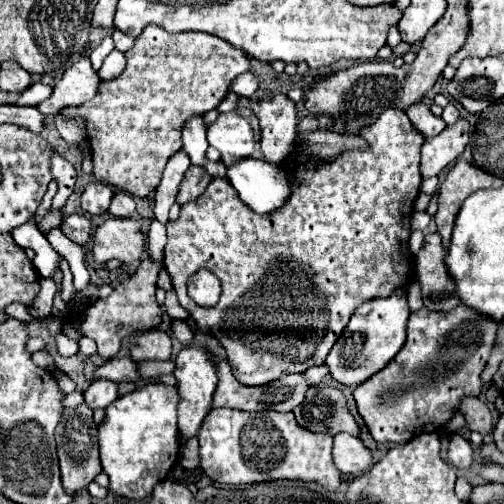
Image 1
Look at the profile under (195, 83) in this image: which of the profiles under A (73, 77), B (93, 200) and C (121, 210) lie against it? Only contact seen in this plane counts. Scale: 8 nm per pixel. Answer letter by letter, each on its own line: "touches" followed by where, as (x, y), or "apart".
A: touches (84, 102)
B: touches (104, 183)
C: touches (124, 191)

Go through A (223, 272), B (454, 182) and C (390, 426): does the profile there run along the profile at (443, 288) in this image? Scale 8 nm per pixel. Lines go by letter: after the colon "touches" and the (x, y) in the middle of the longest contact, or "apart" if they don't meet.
A: touches (414, 266)
B: touches (441, 241)
C: touches (441, 310)

